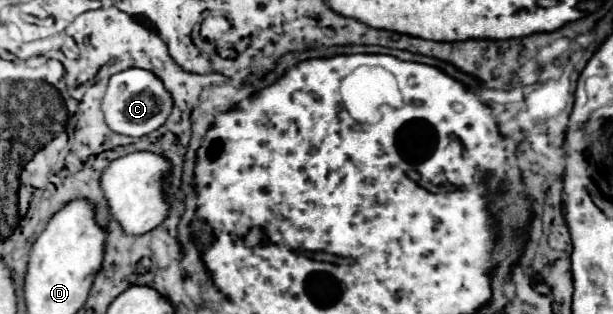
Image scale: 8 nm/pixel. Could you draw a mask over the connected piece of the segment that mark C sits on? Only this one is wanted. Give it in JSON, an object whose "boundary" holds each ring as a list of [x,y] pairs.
{"boundary":[[[125,69],[109,77],[105,95],[101,99],[101,111],[105,115],[105,123],[113,133],[129,135],[129,137],[143,137],[155,129],[159,129],[167,115],[171,113],[171,95],[167,95],[161,79],[145,69]]]}

